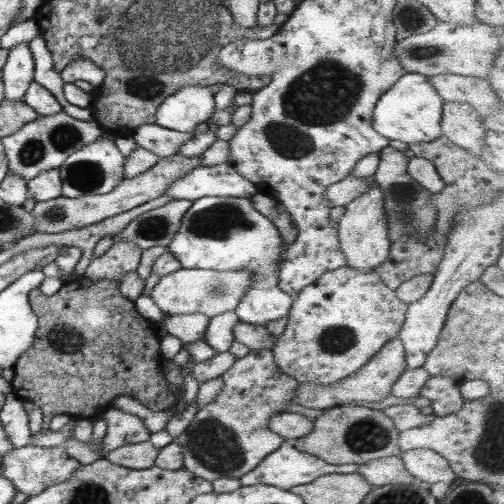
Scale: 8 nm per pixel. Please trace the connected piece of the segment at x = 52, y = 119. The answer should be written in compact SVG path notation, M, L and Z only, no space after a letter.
M60 111L48 116L38 115L36 120L24 124L10 136L3 136L1 141L9 170L29 181L42 171L58 169L73 152L94 142L102 134L104 132L96 121L78 120Z

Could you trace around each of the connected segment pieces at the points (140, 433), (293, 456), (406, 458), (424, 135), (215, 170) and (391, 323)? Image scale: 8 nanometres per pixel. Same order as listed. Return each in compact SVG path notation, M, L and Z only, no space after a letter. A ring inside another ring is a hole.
M108 408L103 411L104 420L107 422L106 436L102 438L102 444L89 442L90 451L102 454L104 457L112 450L126 444L137 444L149 441L151 433L144 421L135 414L124 410Z
M285 442L274 452L267 454L248 474L243 474L239 481L242 486L252 486L265 484L268 486L277 486L284 490L291 490L293 486L310 484L318 477L326 474L352 474L357 472L357 464L330 464L324 462L322 458L318 458L313 454L301 452L293 448L292 443Z
M414 449L400 454L406 470L420 482L436 484L446 482L456 486L457 476L452 472L449 462L434 450Z
M404 73L390 90L378 98L372 113L372 128L388 140L400 140L410 145L413 142L430 142L442 136L441 114L445 101L423 74Z
M228 162L215 167L194 167L179 178L164 195L174 199L198 200L202 197L246 198L258 192L256 185Z
M340 268L326 271L322 276L320 276L320 278L318 278L318 280L316 280L316 282L305 286L294 297L291 310L288 314L288 326L286 326L283 334L276 339L276 344L274 344L274 348L271 350L273 353L274 363L282 373L294 378L294 381L298 382L300 385L304 383L312 383L314 385L330 385L340 379L350 377L355 373L358 373L358 371L360 371L360 369L362 369L362 367L370 361L370 358L380 351L380 348L382 348L386 342L390 342L390 340L398 337L407 314L407 306L408 305L406 303L400 302L398 298L396 298L395 290L388 288L382 282L380 275L376 274L373 270L357 271L352 268Z

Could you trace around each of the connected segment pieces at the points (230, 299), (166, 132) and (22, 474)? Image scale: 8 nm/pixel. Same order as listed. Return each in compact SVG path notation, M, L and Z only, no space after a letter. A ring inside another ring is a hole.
M180 267L180 270L161 277L152 289L150 298L162 313L168 315L202 313L212 318L235 311L250 285L251 274L247 270L217 271Z
M156 123L142 124L131 135L138 147L150 150L162 158L178 154L181 146L190 140L190 136L192 134L182 134Z
M62 444L52 448L27 445L2 455L1 476L12 481L17 491L35 495L40 494L47 486L64 482L80 465L83 463L66 453Z

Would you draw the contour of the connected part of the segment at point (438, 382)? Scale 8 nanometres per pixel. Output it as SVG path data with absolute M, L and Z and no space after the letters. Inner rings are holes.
M430 376L426 384L421 387L419 396L428 398L432 404L435 416L446 416L458 412L464 404L465 398L460 392L460 382L452 378Z

